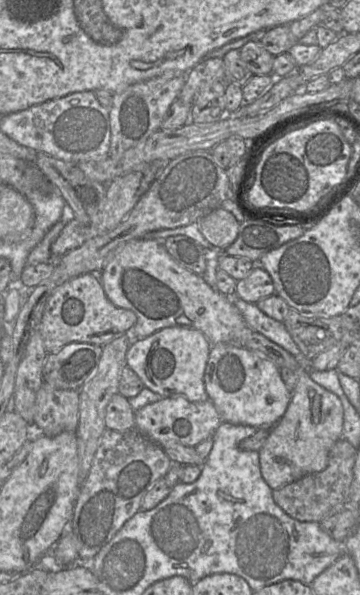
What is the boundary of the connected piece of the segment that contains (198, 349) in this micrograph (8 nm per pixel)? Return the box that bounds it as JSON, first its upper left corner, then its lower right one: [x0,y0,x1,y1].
[126,327,213,402]

